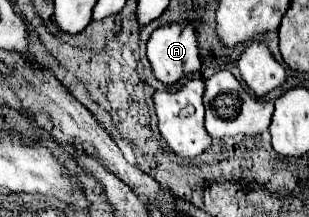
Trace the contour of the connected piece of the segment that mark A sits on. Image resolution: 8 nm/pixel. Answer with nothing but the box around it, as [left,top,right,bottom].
[146,23,200,85]

